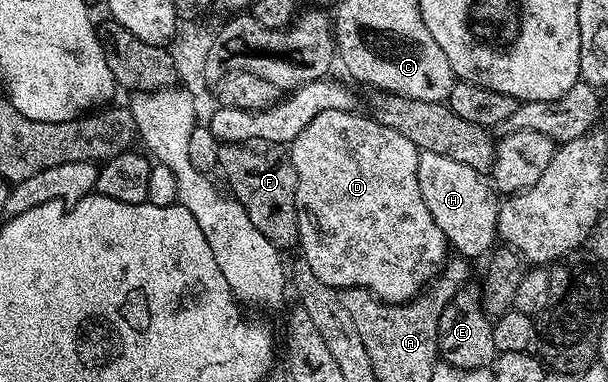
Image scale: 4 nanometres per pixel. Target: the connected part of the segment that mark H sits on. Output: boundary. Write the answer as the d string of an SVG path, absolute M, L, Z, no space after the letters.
M434 151L421 153L418 187L422 191L422 199L426 199L426 208L430 210L430 215L434 215L434 223L442 227L442 235L455 252L456 249L460 252L457 254L461 258L480 257L497 244L496 224L501 206L498 194L481 174L466 167L466 163L446 159L446 155L434 155Z

